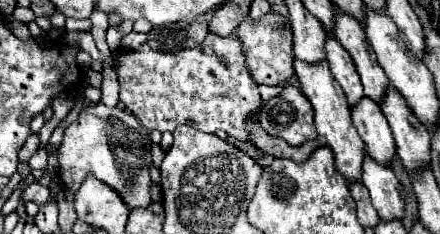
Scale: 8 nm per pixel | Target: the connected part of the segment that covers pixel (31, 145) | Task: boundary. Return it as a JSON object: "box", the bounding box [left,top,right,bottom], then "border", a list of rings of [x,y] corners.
{"box":[18,136,42,162],"border":[[[29,136],[27,142],[25,142],[21,150],[18,152],[19,161],[27,162],[41,145],[42,142],[39,142],[39,136]]]}

